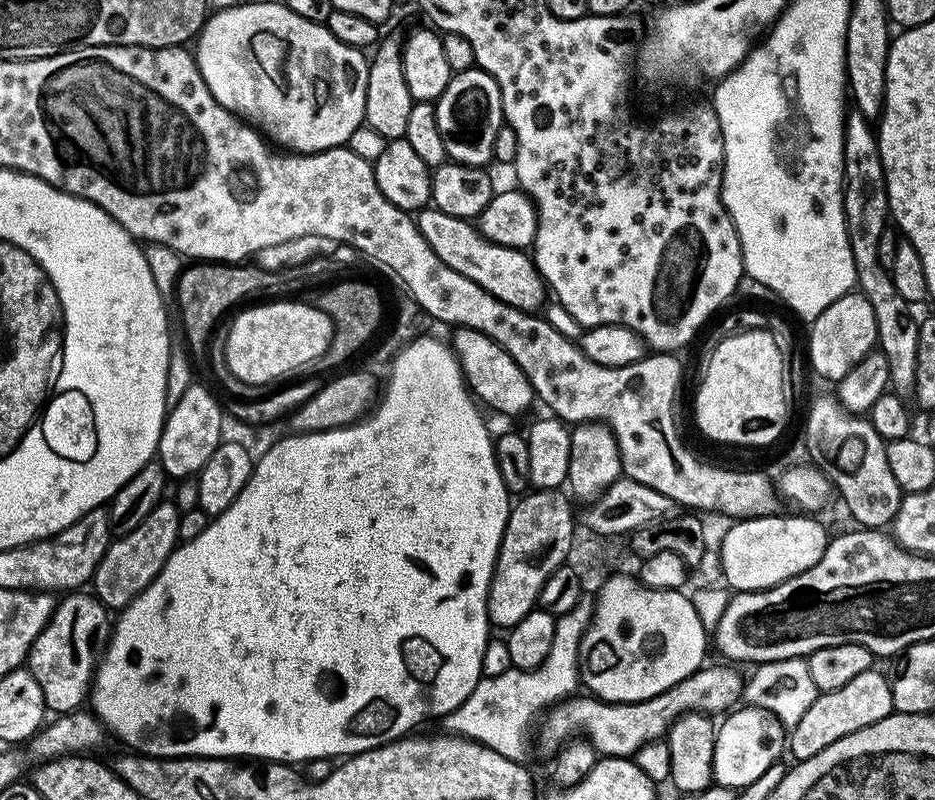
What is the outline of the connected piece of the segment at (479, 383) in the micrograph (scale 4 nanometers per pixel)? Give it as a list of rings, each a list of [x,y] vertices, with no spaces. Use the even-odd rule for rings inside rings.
[[[457,328],[451,334],[450,347],[460,360],[460,368],[464,371],[464,379],[468,381],[472,395],[481,405],[489,404],[504,416],[520,416],[534,404],[534,393],[526,374],[522,374],[518,362],[514,362],[514,358],[510,358],[498,342],[469,328]]]

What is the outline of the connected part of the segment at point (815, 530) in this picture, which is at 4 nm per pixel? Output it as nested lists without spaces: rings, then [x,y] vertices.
[[[808,514],[784,515],[753,516],[729,523],[732,525],[725,530],[720,544],[720,568],[729,589],[761,592],[810,570],[810,566],[822,558],[830,532],[816,521],[819,519]]]

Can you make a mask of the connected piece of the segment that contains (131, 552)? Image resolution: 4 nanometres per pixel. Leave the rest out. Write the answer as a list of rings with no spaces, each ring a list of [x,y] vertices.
[[[158,503],[150,514],[146,514],[146,518],[142,518],[142,522],[138,522],[138,526],[134,526],[134,530],[130,530],[130,534],[115,537],[108,545],[90,581],[96,599],[105,608],[123,610],[131,600],[138,598],[138,594],[142,594],[142,590],[146,590],[146,586],[150,586],[150,582],[154,582],[154,578],[158,578],[162,566],[166,566],[170,554],[178,547],[181,515],[175,503]]]

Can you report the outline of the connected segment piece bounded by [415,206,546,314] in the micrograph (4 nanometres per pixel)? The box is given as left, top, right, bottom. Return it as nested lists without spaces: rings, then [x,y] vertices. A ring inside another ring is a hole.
[[[435,206],[421,208],[415,222],[430,250],[434,250],[450,270],[458,270],[458,274],[470,278],[470,282],[478,282],[482,290],[494,294],[494,298],[506,302],[506,306],[533,314],[545,307],[546,285],[536,268],[536,261],[527,251],[498,246],[486,239],[473,221],[442,214]]]

